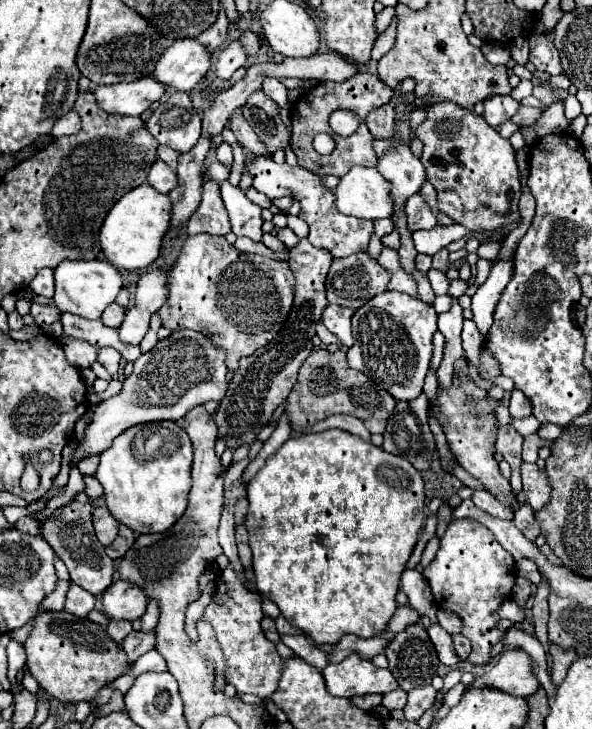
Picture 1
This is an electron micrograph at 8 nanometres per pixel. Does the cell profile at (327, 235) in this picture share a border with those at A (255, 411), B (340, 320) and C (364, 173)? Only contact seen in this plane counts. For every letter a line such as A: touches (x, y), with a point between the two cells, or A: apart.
A: touches (319, 247)
B: apart
C: touches (347, 214)

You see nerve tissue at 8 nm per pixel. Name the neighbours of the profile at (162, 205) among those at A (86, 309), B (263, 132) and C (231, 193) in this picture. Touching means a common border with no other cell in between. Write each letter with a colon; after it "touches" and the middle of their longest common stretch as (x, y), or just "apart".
A: touches (113, 265)
B: apart
C: apart

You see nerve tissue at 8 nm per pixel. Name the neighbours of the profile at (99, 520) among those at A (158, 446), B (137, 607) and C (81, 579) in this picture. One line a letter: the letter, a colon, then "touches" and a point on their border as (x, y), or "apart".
A: touches (113, 514)
B: apart
C: touches (94, 528)

